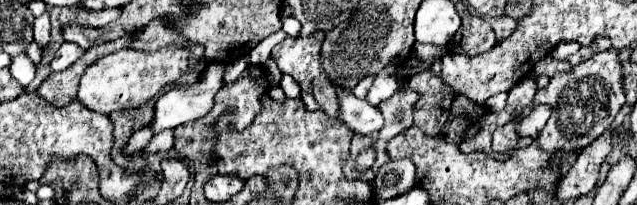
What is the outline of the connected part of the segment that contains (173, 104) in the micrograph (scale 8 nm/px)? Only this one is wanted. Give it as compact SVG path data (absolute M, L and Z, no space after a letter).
M209 63L203 75L189 85L171 85L169 91L165 91L157 101L155 101L155 115L151 121L153 133L161 133L167 129L175 129L177 125L195 121L203 115L207 115L213 107L213 97L215 93L223 87L223 73L225 73L225 63Z

